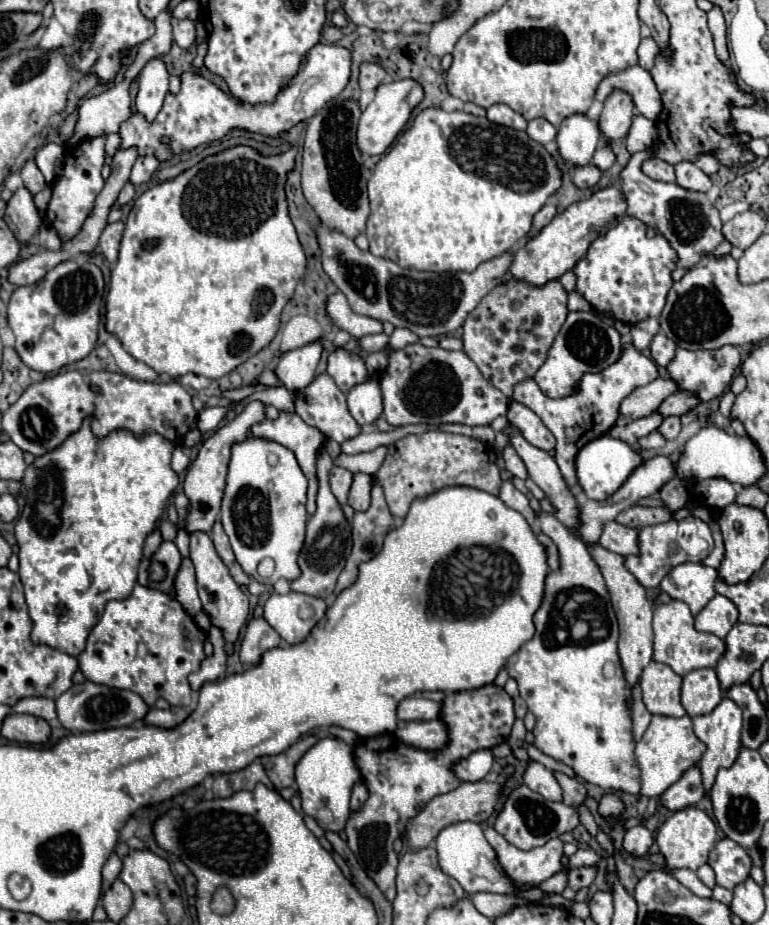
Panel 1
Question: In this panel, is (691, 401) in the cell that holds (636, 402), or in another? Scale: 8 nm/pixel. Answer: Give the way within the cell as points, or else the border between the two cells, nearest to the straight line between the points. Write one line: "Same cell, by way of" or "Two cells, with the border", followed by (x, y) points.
Two cells, with the border (657, 413), (657, 409), (660, 407), (660, 404), (668, 396), (670, 396), (670, 394), (677, 392), (679, 389)

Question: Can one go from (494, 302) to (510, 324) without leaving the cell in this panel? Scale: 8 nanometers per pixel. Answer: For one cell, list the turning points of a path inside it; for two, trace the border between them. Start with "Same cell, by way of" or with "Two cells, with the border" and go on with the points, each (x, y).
Same cell, by way of (501, 311), (516, 322)

